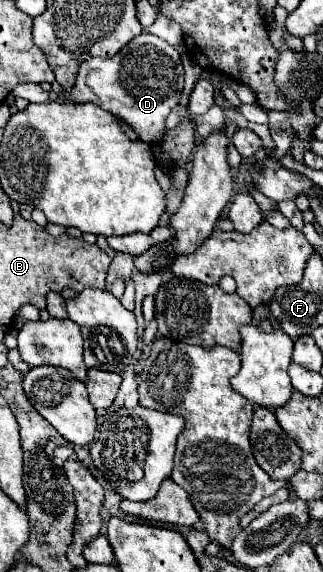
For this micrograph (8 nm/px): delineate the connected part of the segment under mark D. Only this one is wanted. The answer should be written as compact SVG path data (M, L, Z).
M140 33L138 37L134 37L128 45L124 45L114 57L110 59L100 59L100 57L90 57L86 61L80 63L78 75L76 75L76 85L72 89L62 89L60 85L56 85L56 81L52 83L52 91L66 103L96 103L98 107L106 109L108 113L120 117L122 121L126 121L142 141L146 141L148 145L158 145L166 133L166 117L172 109L178 107L180 103L180 95L184 89L184 67L180 61L180 53L170 47L164 39L156 37L156 35L148 35L148 33Z

